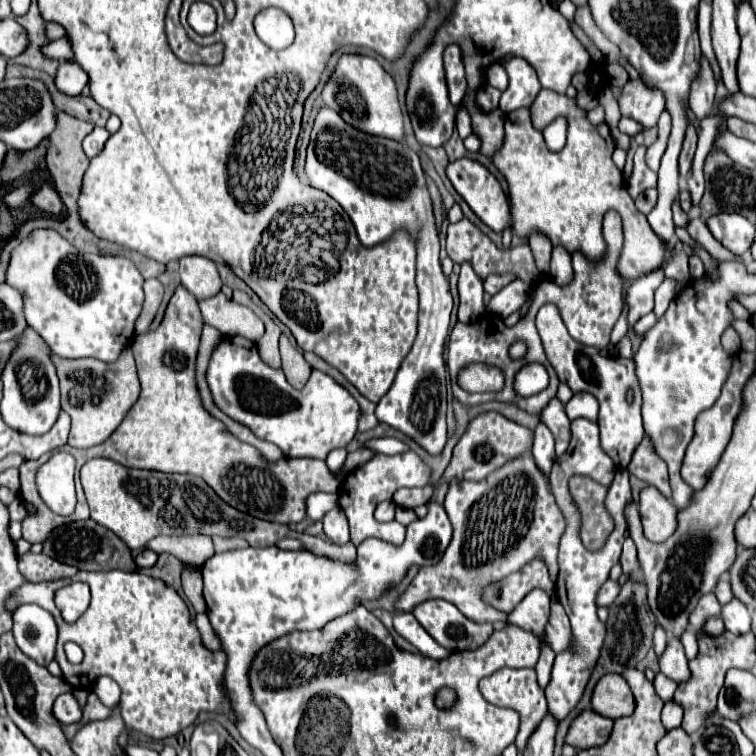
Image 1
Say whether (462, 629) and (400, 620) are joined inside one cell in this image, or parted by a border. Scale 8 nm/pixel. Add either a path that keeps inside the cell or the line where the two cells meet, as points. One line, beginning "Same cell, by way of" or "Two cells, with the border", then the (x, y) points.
Two cells, with the border (410, 613), (415, 616), (415, 619), (419, 621), (423, 629), (440, 646), (454, 652)

